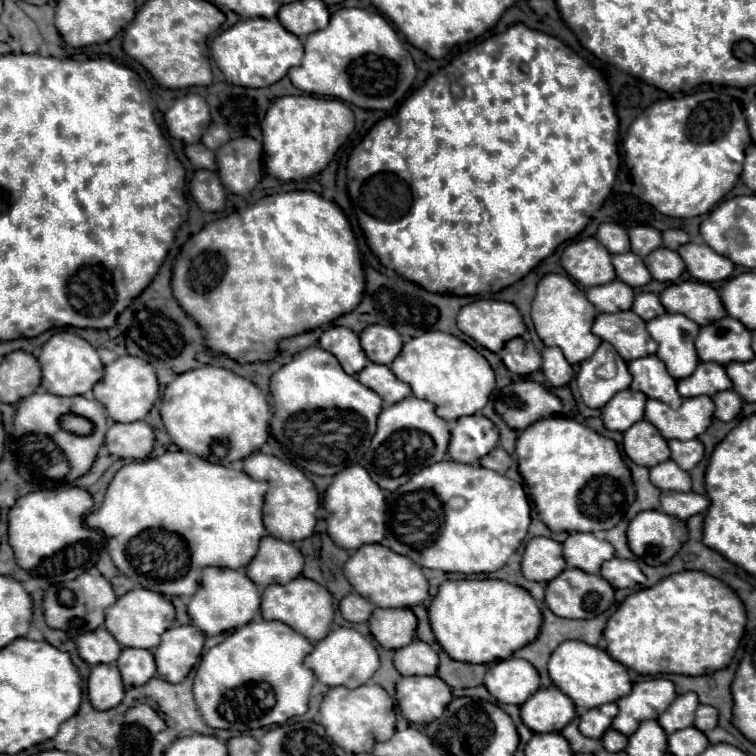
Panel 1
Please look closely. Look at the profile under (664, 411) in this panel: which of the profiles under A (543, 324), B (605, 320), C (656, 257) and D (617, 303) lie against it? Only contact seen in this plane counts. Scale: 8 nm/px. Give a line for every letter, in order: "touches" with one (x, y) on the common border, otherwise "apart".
A: apart
B: apart
C: apart
D: apart

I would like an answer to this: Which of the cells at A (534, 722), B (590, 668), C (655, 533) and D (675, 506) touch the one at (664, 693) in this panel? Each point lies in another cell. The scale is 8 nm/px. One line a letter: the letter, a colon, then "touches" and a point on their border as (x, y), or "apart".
A: apart
B: touches (628, 693)
C: apart
D: apart

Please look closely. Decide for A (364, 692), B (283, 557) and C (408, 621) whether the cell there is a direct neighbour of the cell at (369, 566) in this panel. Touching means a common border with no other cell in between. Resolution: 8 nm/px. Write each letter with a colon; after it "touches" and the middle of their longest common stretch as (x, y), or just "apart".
A: apart
B: apart
C: touches (394, 607)

